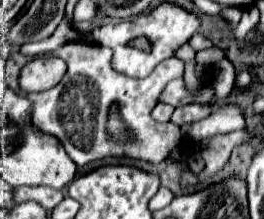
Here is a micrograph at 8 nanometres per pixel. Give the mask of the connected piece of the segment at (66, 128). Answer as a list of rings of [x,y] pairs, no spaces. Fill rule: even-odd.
[[[67,43],[53,51],[55,57],[61,57],[67,63],[67,73],[63,79],[49,91],[27,93],[25,97],[33,103],[31,123],[35,129],[55,135],[65,147],[67,155],[75,161],[75,165],[83,167],[91,161],[99,161],[105,157],[129,157],[159,165],[169,151],[181,141],[179,125],[157,123],[151,117],[153,107],[159,103],[157,97],[161,89],[177,77],[183,77],[185,63],[177,57],[169,57],[161,61],[153,73],[145,79],[133,79],[113,69],[111,57],[113,51],[109,47],[97,43]],[[117,103],[121,109],[123,121],[129,125],[129,130],[136,137],[129,143],[111,143],[105,133],[105,117],[109,105]]]

